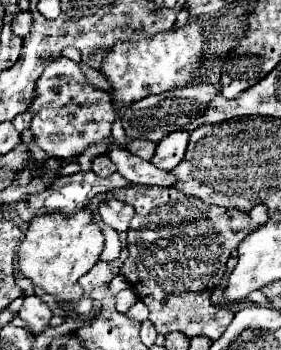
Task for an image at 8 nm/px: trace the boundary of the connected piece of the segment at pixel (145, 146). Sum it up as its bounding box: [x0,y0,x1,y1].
[126,138,156,160]

